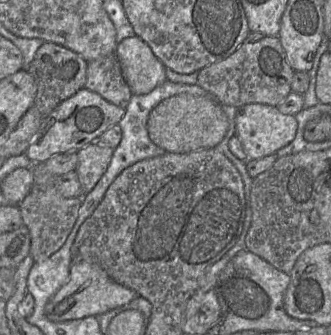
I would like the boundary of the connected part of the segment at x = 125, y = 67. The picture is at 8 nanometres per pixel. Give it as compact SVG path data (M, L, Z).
M137 36L118 43L115 55L132 94L148 94L168 80L164 64L149 45Z

